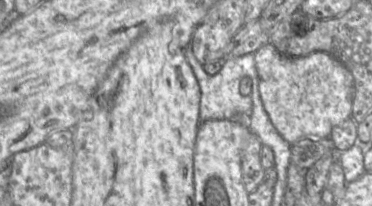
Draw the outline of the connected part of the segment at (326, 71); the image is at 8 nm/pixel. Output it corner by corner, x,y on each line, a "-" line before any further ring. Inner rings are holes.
269,42
254,56
264,109
278,133
289,144
305,137
328,138
334,127
351,118
354,78
332,55
317,51
304,57
287,57

